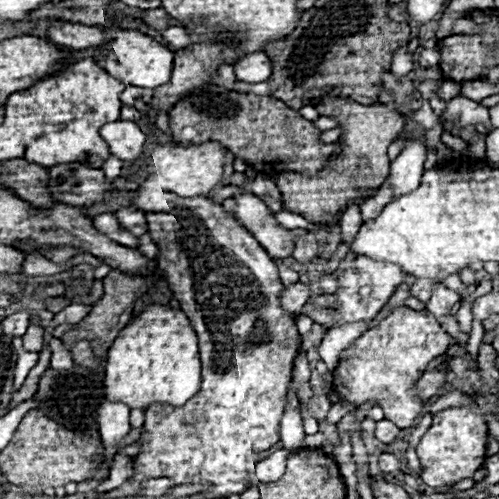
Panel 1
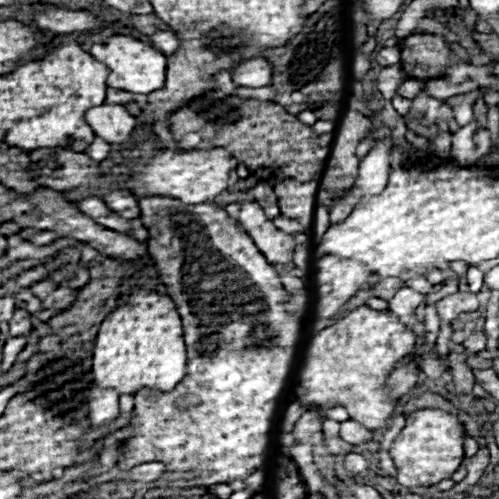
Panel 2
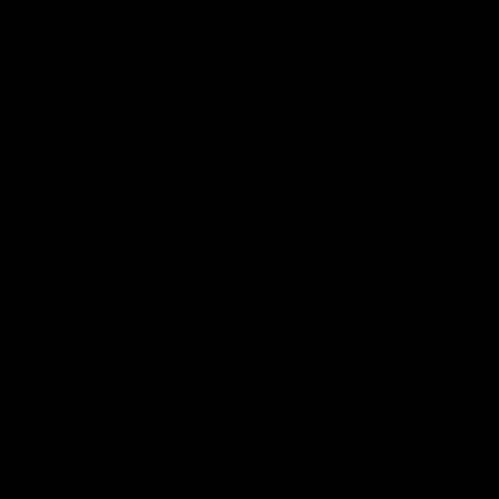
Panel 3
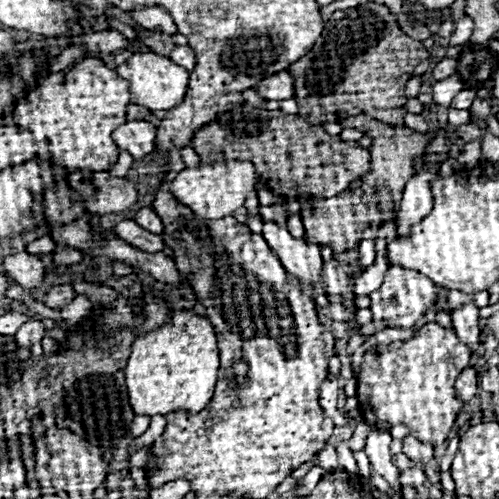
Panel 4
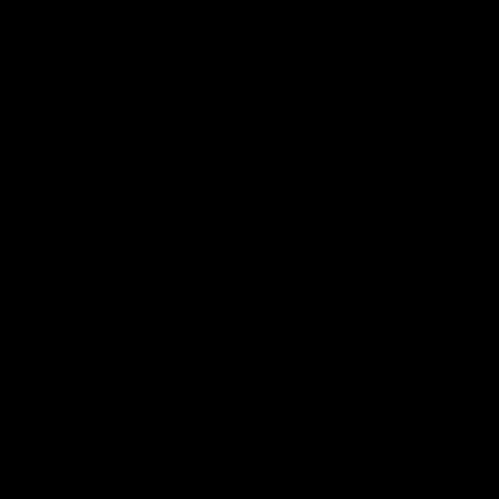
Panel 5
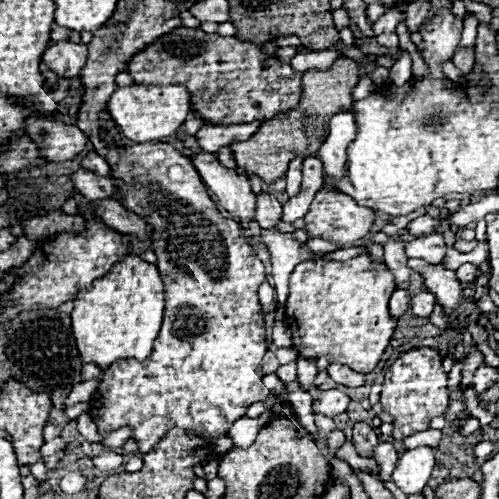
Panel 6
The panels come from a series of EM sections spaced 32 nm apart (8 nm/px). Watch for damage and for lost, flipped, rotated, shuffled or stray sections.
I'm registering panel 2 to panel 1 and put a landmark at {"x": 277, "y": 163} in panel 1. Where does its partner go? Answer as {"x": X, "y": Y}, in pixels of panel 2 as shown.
{"x": 275, "y": 168}

